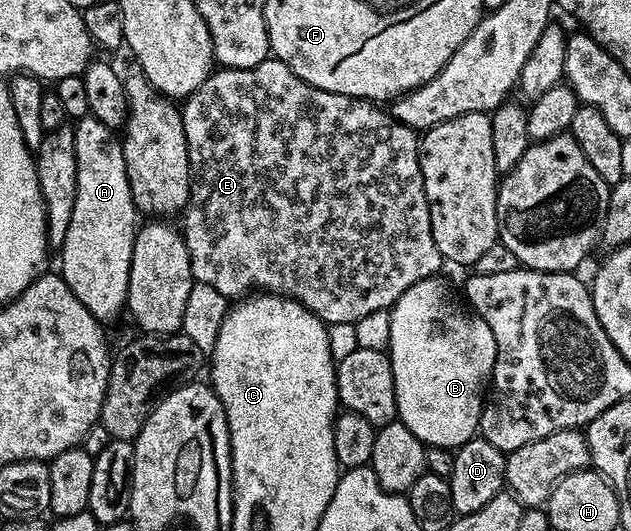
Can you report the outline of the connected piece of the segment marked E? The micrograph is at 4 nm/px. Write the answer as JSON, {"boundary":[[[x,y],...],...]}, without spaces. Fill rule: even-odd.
{"boundary":[[[270,56],[263,60],[263,64],[255,64],[255,68],[214,69],[209,79],[194,94],[184,99],[180,111],[183,132],[187,132],[189,153],[189,202],[183,211],[183,233],[187,252],[191,256],[194,282],[209,284],[228,300],[237,300],[257,291],[283,294],[302,302],[326,324],[355,323],[371,312],[389,310],[399,300],[399,296],[411,288],[411,284],[434,277],[440,271],[437,269],[443,266],[443,259],[431,236],[431,216],[423,188],[423,172],[417,159],[419,134],[393,117],[388,109],[363,98],[323,92],[323,88],[315,88],[307,84],[307,80],[299,80],[299,76],[295,76],[287,64]]]}

